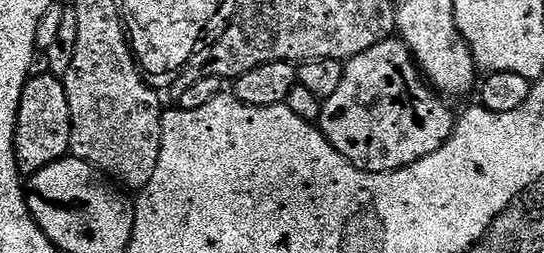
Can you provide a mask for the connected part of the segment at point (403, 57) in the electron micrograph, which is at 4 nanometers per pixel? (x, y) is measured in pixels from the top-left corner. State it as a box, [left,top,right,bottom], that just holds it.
[318,38,454,172]

